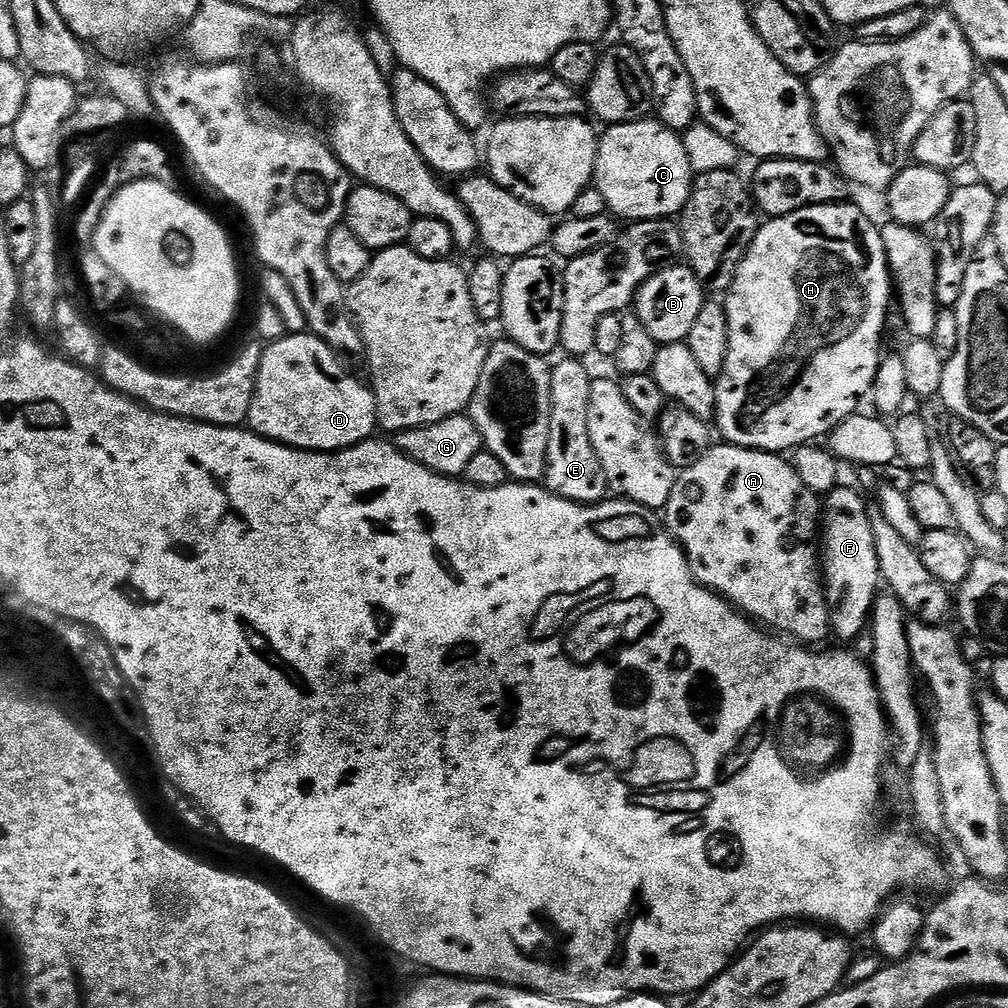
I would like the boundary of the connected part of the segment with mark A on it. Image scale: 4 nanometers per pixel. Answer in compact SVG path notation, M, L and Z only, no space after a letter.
M727 442L717 443L700 461L677 475L662 519L668 533L684 549L697 584L723 596L733 608L757 625L783 634L801 645L816 646L819 640L830 636L828 598L822 579L822 552L818 547L818 537L822 532L822 504L817 493L802 486L802 478L798 478L783 455L756 452Z

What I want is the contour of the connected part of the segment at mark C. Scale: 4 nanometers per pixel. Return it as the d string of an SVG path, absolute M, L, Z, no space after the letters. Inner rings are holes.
M655 118L614 124L603 131L596 145L594 186L606 198L608 212L624 222L679 217L694 183L683 139Z

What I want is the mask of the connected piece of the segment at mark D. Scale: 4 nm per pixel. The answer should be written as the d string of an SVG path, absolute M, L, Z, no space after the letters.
M286 334L280 340L273 340L263 349L260 357L260 369L256 379L256 389L252 405L248 411L247 427L258 436L265 436L268 440L275 440L278 444L286 444L289 448L302 448L306 452L338 452L341 448L352 448L373 435L377 431L378 421L376 418L376 397L372 395L372 389L367 383L355 380L346 369L340 365L340 360L335 351L329 348L323 340L311 334Z

